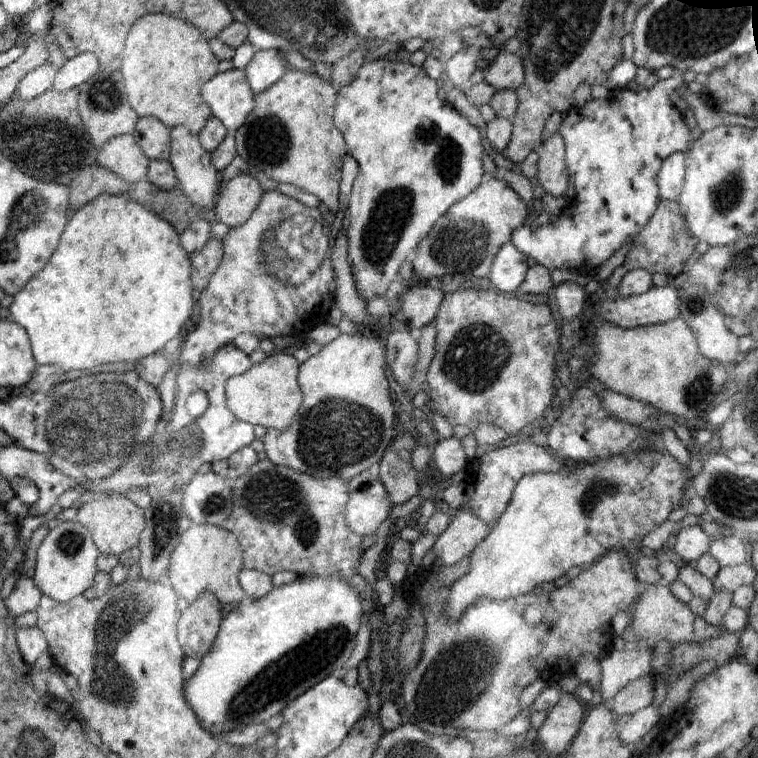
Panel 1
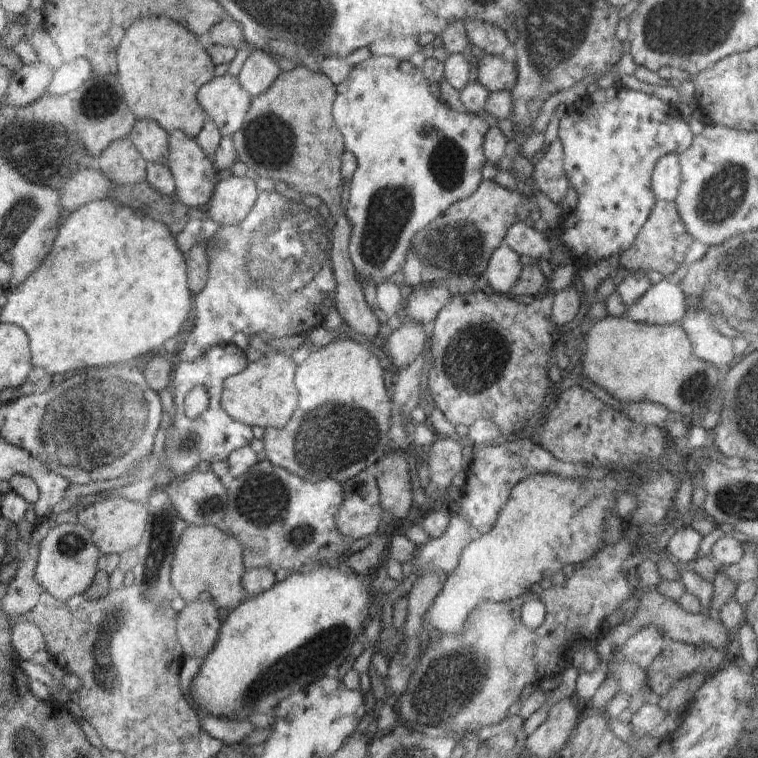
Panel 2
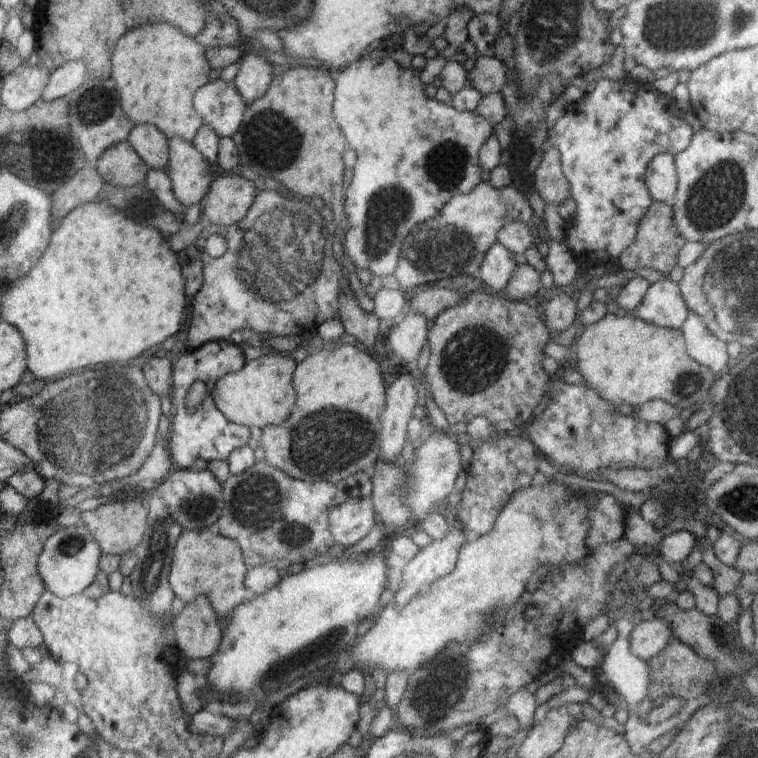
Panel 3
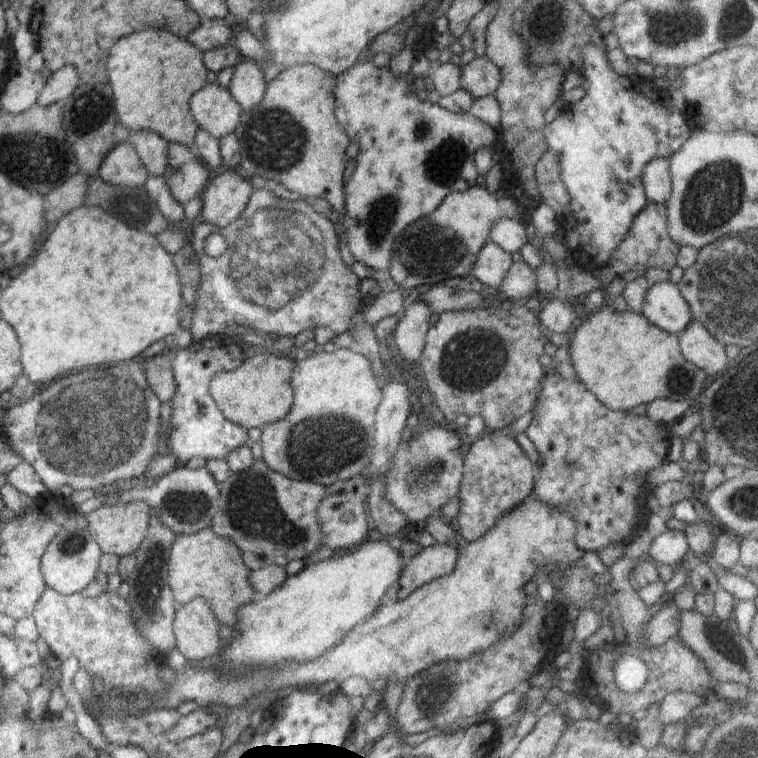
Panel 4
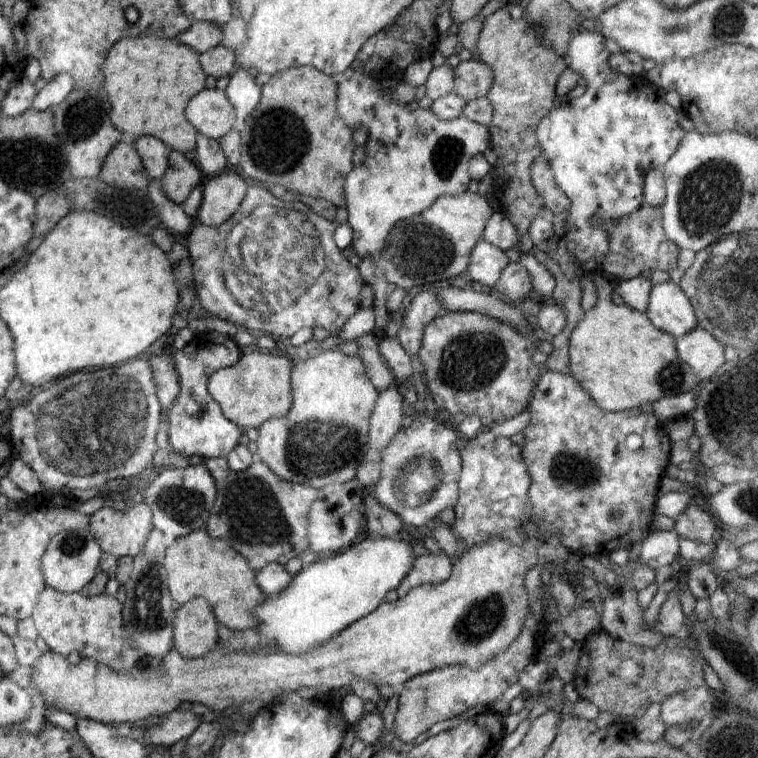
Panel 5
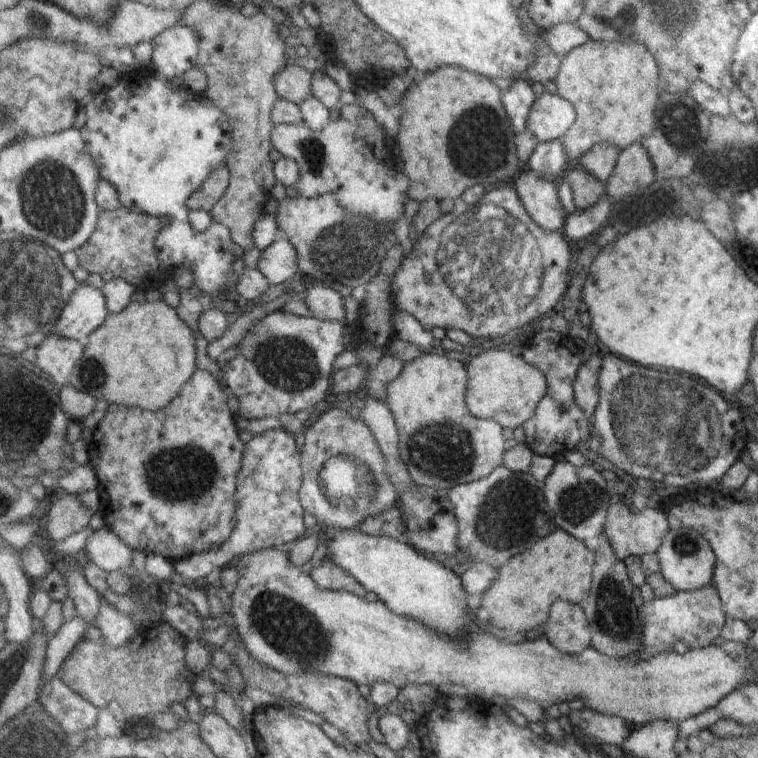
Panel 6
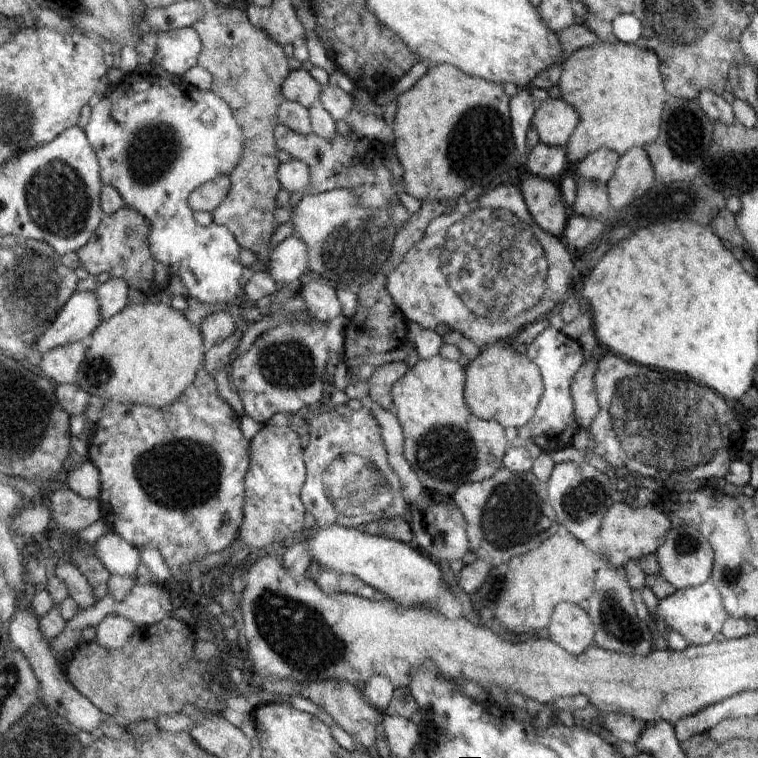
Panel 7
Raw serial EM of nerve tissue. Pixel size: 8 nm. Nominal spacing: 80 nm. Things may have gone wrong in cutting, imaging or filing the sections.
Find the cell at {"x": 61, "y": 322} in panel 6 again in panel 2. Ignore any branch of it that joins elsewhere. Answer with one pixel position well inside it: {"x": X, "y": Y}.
{"x": 664, "y": 304}

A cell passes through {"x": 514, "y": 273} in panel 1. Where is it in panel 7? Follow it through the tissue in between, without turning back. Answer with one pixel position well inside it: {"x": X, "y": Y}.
{"x": 288, "y": 261}

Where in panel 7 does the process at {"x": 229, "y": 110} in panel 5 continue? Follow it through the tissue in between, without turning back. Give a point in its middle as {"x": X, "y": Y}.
{"x": 553, "y": 122}

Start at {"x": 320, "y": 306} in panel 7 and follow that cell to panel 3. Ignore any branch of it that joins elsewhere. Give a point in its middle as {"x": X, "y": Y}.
{"x": 406, "y": 340}

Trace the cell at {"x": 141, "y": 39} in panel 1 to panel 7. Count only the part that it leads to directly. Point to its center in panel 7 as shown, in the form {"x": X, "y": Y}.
{"x": 615, "y": 89}

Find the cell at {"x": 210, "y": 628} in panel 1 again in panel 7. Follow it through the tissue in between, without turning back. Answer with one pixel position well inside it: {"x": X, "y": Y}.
{"x": 571, "y": 629}

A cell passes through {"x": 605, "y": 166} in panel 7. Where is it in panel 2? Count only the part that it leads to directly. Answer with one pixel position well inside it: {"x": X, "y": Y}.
{"x": 152, "y": 140}

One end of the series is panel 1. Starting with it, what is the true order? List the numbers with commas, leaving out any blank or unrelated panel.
1, 2, 3, 4, 5, 6, 7

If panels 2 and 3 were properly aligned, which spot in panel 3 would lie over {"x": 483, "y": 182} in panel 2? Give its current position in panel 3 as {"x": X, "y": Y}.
{"x": 483, "y": 182}

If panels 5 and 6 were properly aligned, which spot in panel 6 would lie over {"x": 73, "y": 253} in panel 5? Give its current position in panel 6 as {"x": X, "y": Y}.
{"x": 684, "y": 253}

